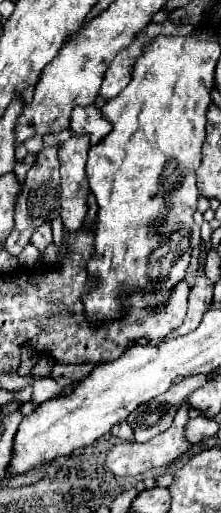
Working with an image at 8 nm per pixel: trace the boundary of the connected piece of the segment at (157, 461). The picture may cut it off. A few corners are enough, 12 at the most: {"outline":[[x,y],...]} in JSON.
{"outline":[[189,406],[171,428],[137,444],[123,442],[107,454],[113,474],[137,476],[167,466],[191,444],[183,436]]}

